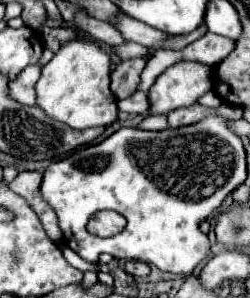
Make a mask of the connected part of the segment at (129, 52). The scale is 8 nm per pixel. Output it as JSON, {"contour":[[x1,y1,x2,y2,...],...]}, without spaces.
{"contour":[[126,42,122,46,116,46,116,54,122,56,122,60,130,60,130,58,150,58,150,50,146,50,146,46,136,44,136,42]]}

